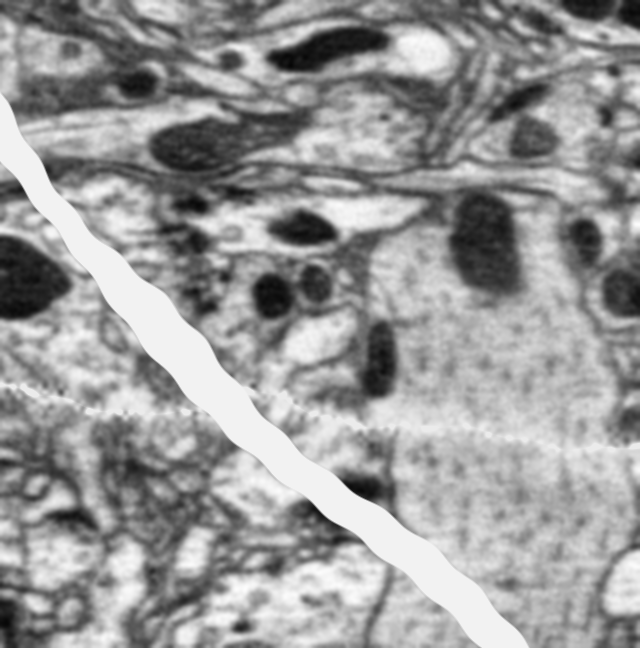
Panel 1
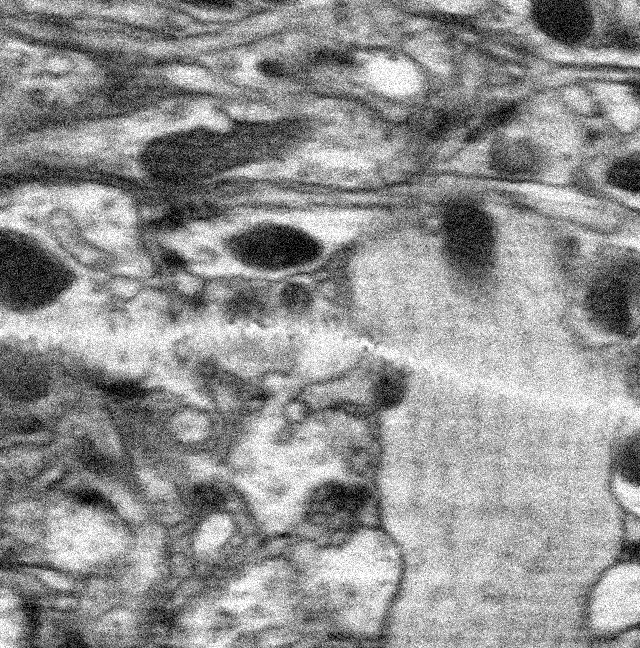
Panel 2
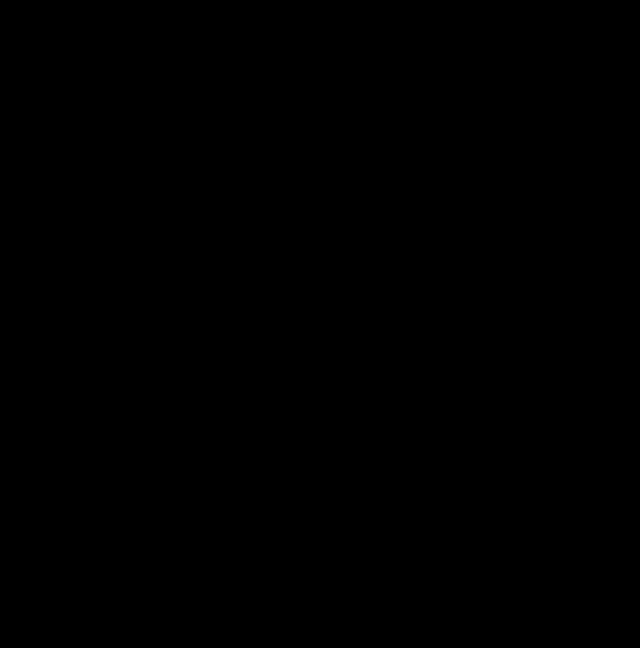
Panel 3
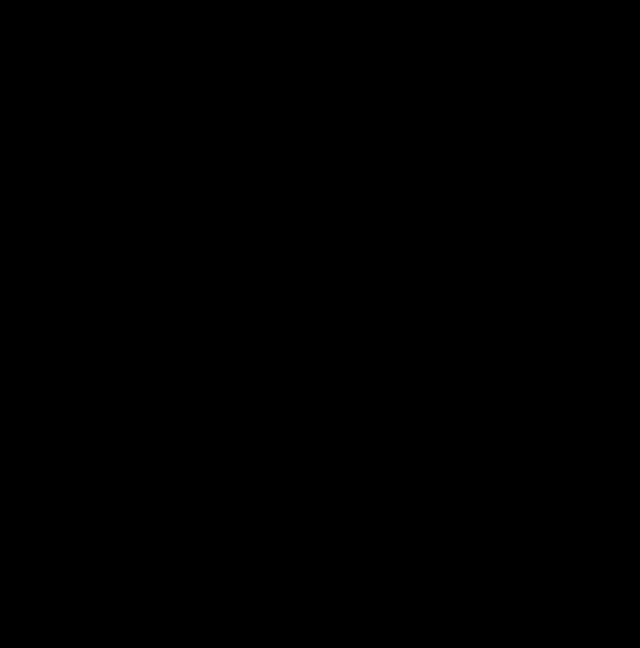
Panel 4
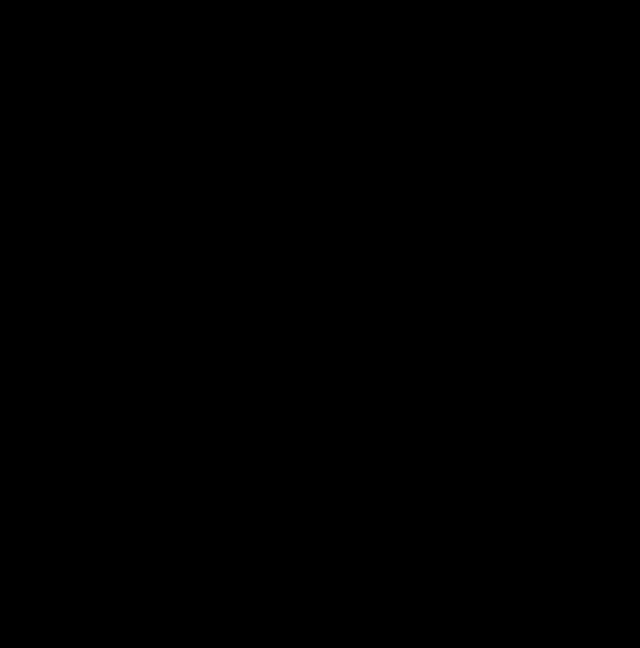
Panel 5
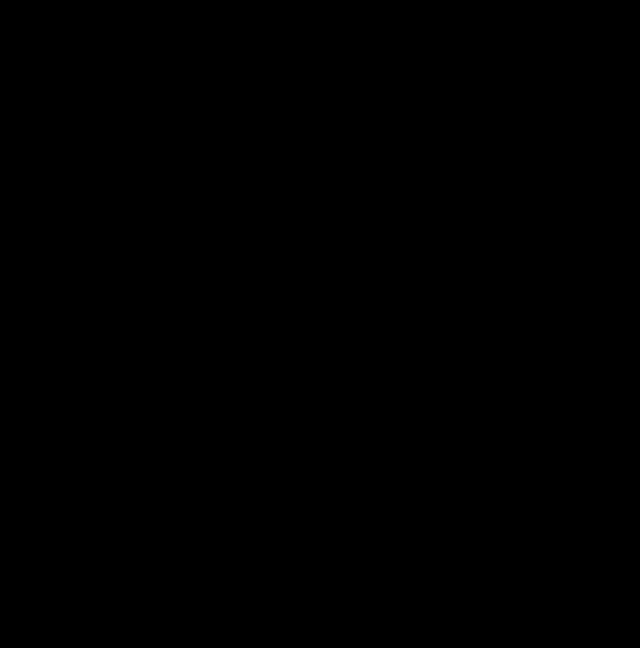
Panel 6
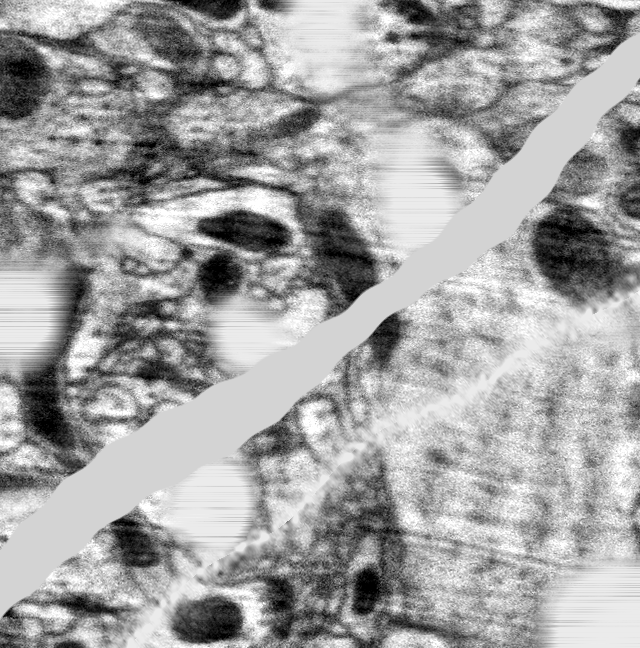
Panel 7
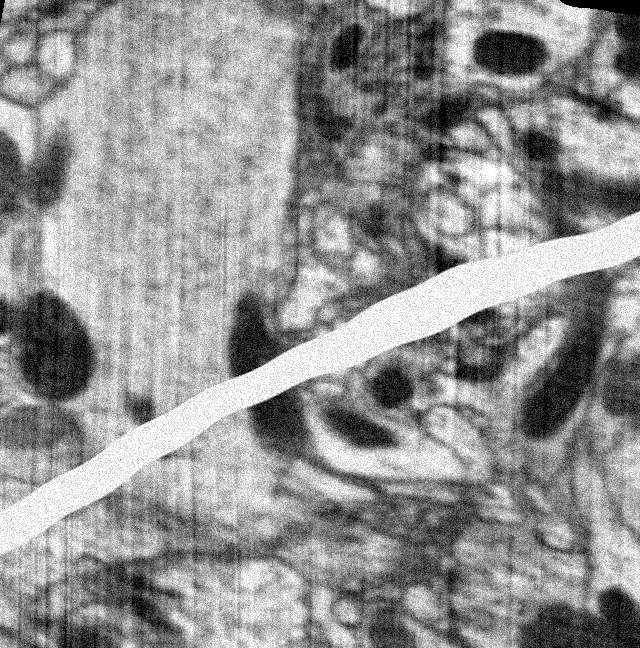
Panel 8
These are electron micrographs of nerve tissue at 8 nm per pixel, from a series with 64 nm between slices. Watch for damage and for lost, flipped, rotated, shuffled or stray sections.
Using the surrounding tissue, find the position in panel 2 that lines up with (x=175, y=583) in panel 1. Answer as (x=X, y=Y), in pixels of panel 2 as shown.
(x=194, y=567)

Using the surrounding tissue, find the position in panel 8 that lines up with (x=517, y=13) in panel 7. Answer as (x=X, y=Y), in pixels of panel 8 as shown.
(x=46, y=585)

